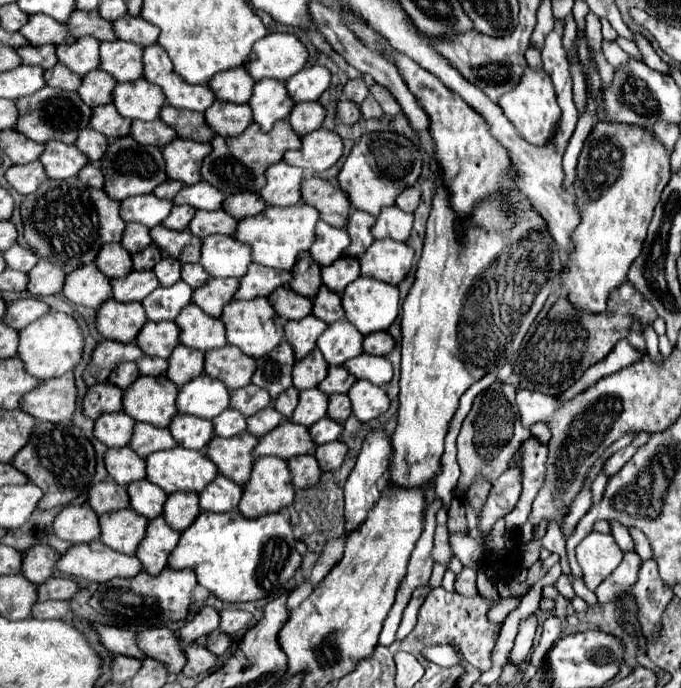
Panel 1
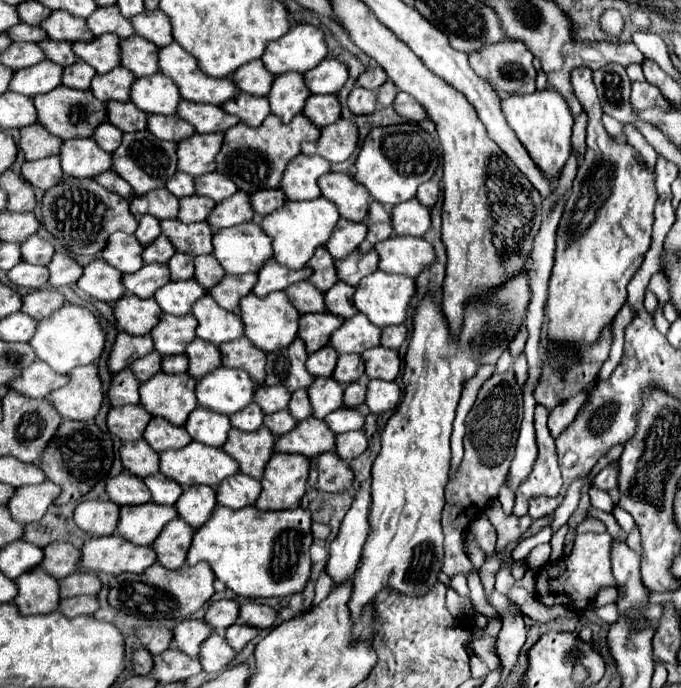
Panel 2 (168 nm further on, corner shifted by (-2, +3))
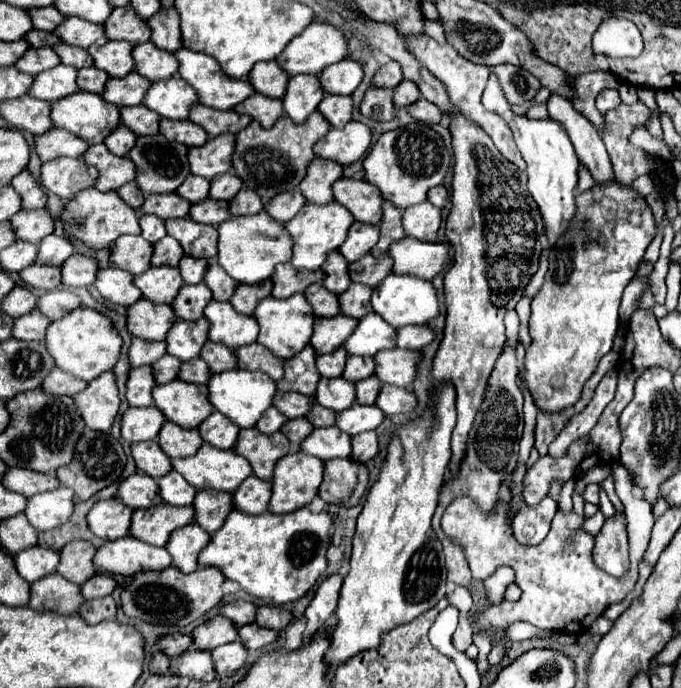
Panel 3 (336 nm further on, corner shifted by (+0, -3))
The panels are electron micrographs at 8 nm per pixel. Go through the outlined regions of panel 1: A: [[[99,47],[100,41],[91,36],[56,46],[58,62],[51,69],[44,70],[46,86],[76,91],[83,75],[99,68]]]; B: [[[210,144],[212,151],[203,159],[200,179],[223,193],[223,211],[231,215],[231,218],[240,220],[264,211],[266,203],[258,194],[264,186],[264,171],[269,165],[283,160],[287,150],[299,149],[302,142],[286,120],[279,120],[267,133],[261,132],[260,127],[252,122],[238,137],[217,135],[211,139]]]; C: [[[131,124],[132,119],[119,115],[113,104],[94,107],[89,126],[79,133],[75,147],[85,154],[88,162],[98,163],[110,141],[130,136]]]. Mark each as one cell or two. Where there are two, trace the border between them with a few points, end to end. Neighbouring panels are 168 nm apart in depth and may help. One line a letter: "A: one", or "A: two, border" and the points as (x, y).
A: two, border (58, 62), (64, 64), (81, 78)
B: two, border (257, 193), (254, 191), (243, 191), (229, 194), (225, 197)
C: two, border (88, 128), (97, 130), (110, 140)

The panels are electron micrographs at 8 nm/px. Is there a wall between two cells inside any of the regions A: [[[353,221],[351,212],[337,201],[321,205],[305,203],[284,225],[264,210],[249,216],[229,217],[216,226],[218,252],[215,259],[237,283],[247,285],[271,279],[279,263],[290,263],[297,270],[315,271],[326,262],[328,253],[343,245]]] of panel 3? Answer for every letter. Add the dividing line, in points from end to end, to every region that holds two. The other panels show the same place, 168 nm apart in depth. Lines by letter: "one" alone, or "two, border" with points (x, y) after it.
A: two, border (284, 224), (284, 229), (289, 234), (292, 242), (290, 262)

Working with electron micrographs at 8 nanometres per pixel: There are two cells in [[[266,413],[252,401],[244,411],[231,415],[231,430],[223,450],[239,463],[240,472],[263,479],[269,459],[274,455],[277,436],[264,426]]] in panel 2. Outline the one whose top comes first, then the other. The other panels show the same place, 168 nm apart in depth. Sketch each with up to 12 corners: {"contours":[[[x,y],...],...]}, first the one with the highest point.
{"contours":[[[252,401],[231,415],[232,427],[251,432],[264,425],[264,409]],[[231,427],[222,448],[261,481],[277,438]]]}

